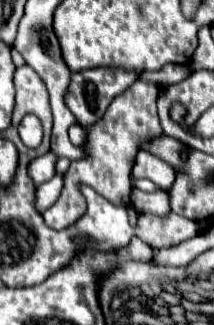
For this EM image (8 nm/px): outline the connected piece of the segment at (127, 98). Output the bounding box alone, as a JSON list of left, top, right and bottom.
[43,81,163,225]

